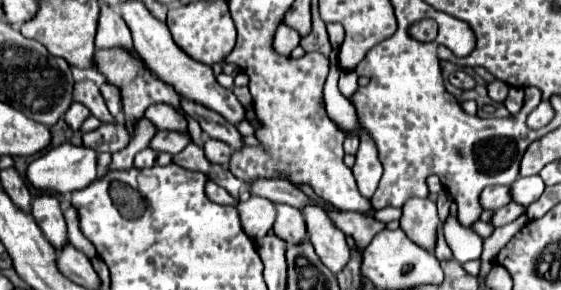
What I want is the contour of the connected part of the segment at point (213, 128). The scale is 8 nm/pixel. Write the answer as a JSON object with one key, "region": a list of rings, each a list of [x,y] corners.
{"region":[[[182,100],[182,108],[188,116],[192,116],[202,132],[214,140],[220,140],[220,142],[226,142],[234,152],[242,150],[244,148],[244,140],[242,140],[242,134],[236,130],[236,126],[232,126],[230,122],[226,122],[220,114],[200,106],[200,104],[194,104],[194,102],[188,102],[188,100]]]}

